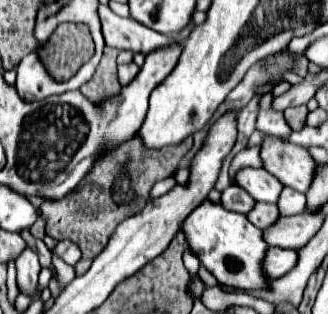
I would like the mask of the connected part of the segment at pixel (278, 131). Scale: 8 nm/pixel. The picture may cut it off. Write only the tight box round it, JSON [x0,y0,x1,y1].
[258,93,292,137]

